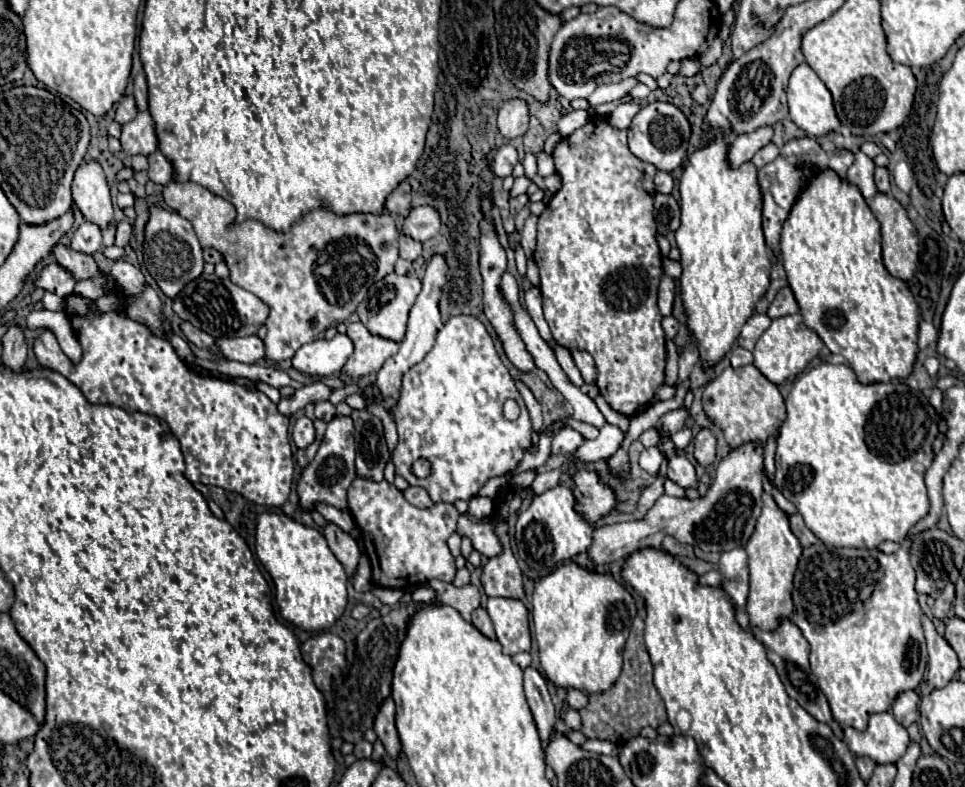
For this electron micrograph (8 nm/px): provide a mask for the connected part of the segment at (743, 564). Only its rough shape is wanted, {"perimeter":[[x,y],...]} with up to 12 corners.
{"perimeter":[[742,547],[720,555],[724,591],[736,607],[748,597],[748,559]]}

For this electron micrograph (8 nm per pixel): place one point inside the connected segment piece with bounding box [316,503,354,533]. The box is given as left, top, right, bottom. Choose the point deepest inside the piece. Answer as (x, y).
(343, 519)

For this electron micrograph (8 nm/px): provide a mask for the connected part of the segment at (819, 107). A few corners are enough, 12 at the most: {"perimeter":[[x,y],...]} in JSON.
{"perimeter":[[808,63],[788,81],[790,119],[818,137],[840,127],[832,95]]}

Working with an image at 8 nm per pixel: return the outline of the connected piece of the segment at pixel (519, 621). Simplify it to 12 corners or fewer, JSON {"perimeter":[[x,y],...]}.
{"perimeter":[[488,599],[486,611],[506,655],[530,651],[520,599]]}

